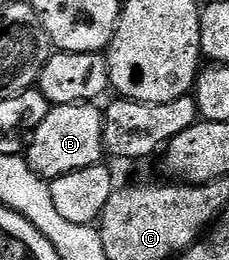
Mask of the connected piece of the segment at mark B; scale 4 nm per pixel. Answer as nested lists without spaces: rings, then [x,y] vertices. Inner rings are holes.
[[[75,102],[69,106],[52,106],[48,111],[46,120],[33,132],[26,147],[26,160],[30,168],[35,170],[41,178],[51,180],[58,176],[66,176],[75,170],[81,170],[87,166],[97,165],[100,157],[105,157],[104,146],[104,110],[96,104],[81,104]]]

